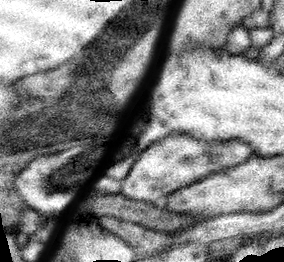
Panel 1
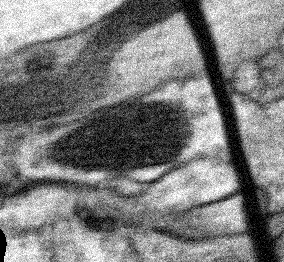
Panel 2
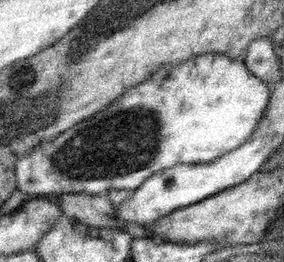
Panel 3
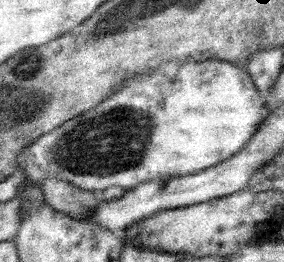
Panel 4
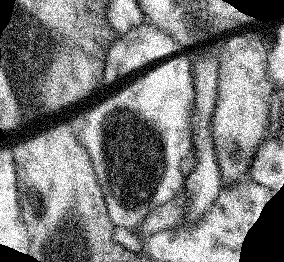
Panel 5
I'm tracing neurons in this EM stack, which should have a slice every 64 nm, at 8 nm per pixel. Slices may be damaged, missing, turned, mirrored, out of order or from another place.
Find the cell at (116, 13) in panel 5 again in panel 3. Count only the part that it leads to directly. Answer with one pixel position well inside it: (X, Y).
(263, 61)

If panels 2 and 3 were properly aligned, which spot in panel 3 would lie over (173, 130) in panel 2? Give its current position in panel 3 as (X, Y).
(155, 133)

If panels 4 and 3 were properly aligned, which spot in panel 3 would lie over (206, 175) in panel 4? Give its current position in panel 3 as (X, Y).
(210, 168)

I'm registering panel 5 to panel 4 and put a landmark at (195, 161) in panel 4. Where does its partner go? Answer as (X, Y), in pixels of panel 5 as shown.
(180, 77)

